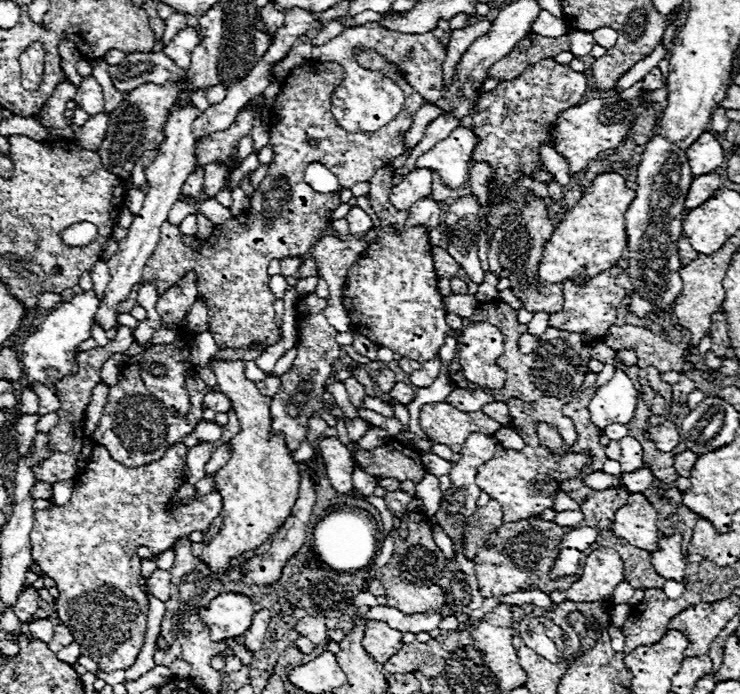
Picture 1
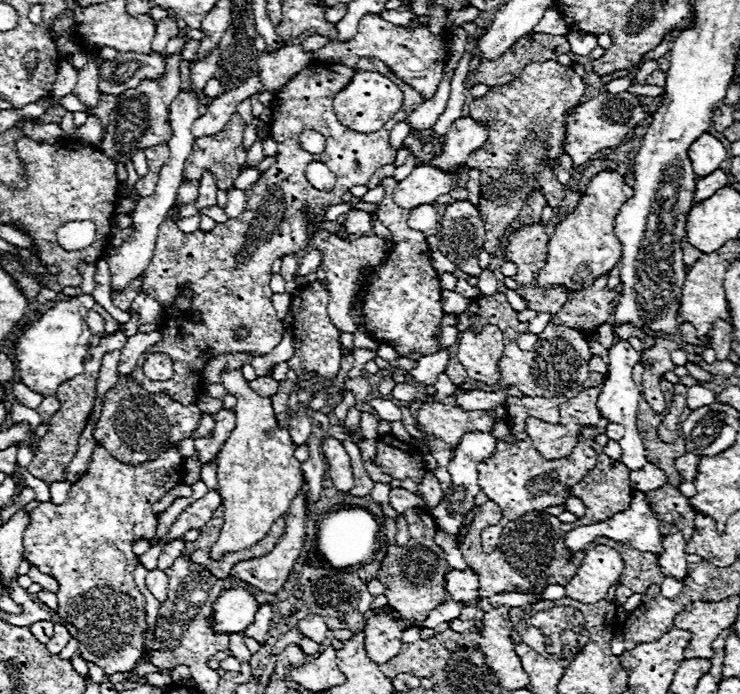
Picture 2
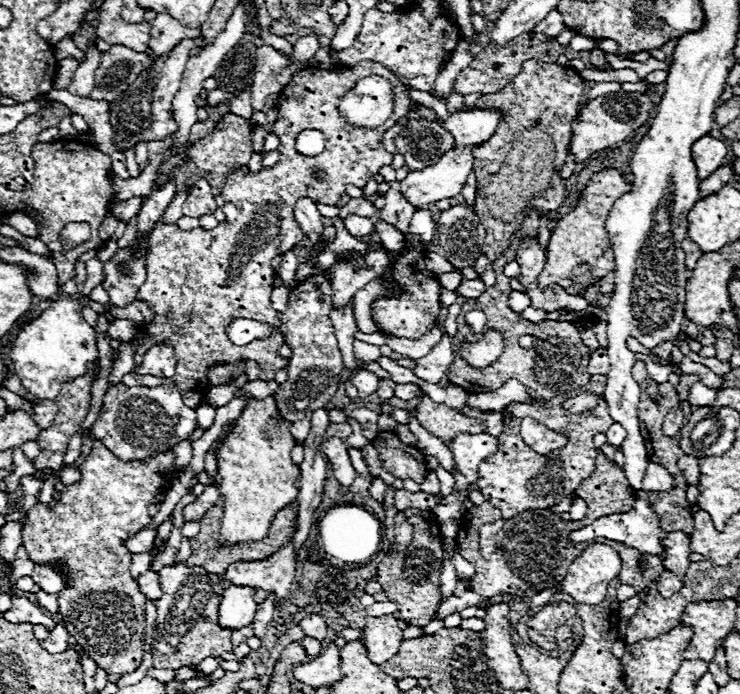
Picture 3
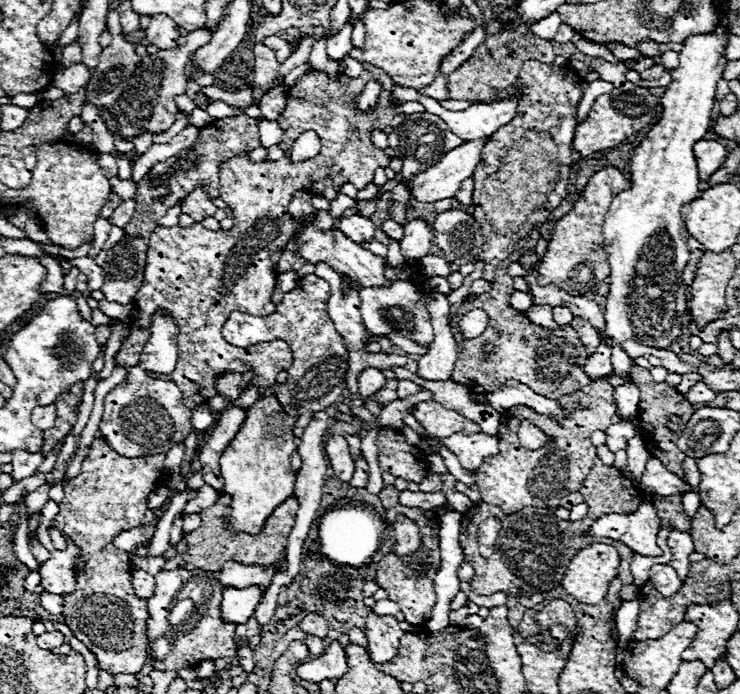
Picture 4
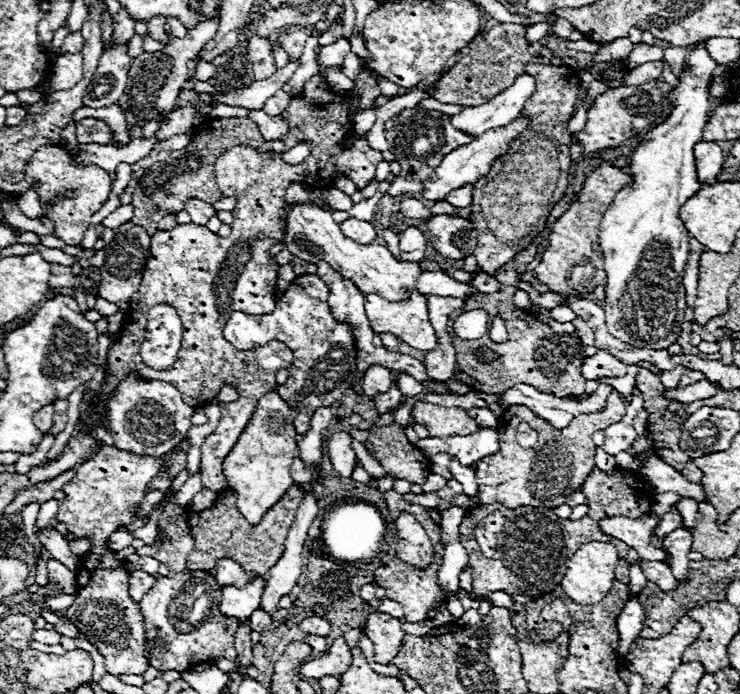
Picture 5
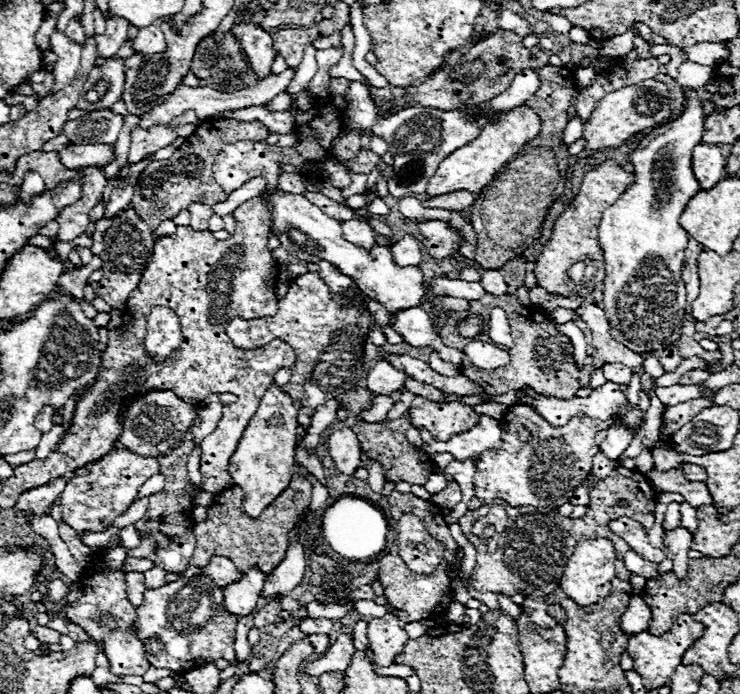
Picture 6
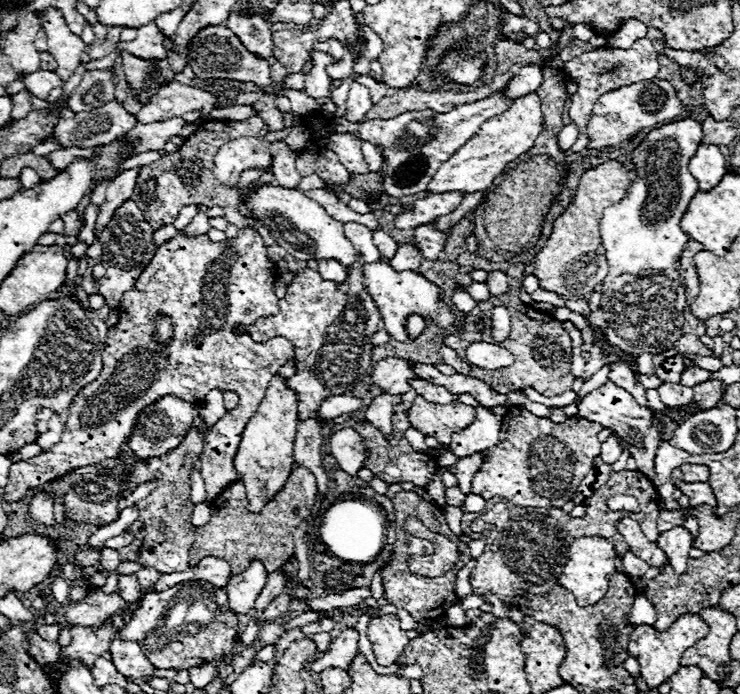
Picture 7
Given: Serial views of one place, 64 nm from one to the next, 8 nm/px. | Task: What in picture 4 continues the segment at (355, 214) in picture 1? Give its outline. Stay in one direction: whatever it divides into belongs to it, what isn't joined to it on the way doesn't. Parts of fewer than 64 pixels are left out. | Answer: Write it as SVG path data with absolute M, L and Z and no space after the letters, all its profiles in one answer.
M348 216L348 218L342 218L338 222L338 228L354 242L368 242L372 240L374 236L374 224L368 220L368 218L362 218L362 216Z

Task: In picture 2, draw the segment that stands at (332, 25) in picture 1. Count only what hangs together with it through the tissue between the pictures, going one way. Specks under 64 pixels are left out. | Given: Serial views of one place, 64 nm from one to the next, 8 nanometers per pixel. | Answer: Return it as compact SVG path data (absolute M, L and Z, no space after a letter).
M314 34L314 36L310 36L310 38L306 38L304 42L302 42L302 46L308 50L308 52L316 52L318 48L322 48L324 44L328 44L330 42L330 38L328 36L322 36L322 34Z

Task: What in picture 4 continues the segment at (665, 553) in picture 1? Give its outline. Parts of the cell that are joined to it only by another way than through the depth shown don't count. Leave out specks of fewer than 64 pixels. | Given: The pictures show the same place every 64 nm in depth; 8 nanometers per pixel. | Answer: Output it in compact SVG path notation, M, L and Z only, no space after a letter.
M670 530L670 536L668 536L668 546L672 550L672 560L668 562L668 566L672 566L678 574L680 580L684 580L688 576L688 566L690 566L690 560L688 556L694 552L694 546L692 546L692 536L688 532L680 532L680 530Z

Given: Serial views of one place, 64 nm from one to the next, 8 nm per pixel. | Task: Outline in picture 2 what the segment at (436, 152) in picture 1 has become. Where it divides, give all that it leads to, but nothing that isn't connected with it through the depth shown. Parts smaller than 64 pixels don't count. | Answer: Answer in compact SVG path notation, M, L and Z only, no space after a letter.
M460 118L452 124L444 140L442 156L432 158L426 164L440 168L442 172L456 172L460 166L466 166L468 156L484 144L488 138L488 128L476 124L472 118Z

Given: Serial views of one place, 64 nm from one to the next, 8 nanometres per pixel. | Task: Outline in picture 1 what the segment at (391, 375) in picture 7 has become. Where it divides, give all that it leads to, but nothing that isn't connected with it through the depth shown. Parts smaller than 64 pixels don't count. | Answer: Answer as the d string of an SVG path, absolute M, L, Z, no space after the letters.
M346 378L346 380L344 380L344 386L346 386L346 392L348 392L348 400L350 400L356 408L360 408L360 406L362 406L362 398L366 396L366 394L364 394L364 386L362 386L360 382L356 382L354 378Z

